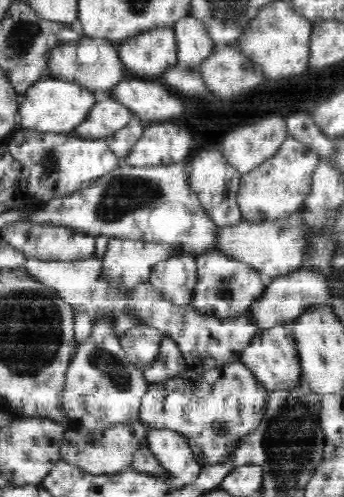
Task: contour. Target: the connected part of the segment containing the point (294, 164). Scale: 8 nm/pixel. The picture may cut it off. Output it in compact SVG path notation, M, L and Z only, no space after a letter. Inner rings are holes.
M290 135L286 137L278 153L241 177L237 204L243 219L262 223L262 221L274 221L282 215L290 215L291 212L297 211L310 193L313 173L319 162L317 153L305 142L298 141L298 138Z

